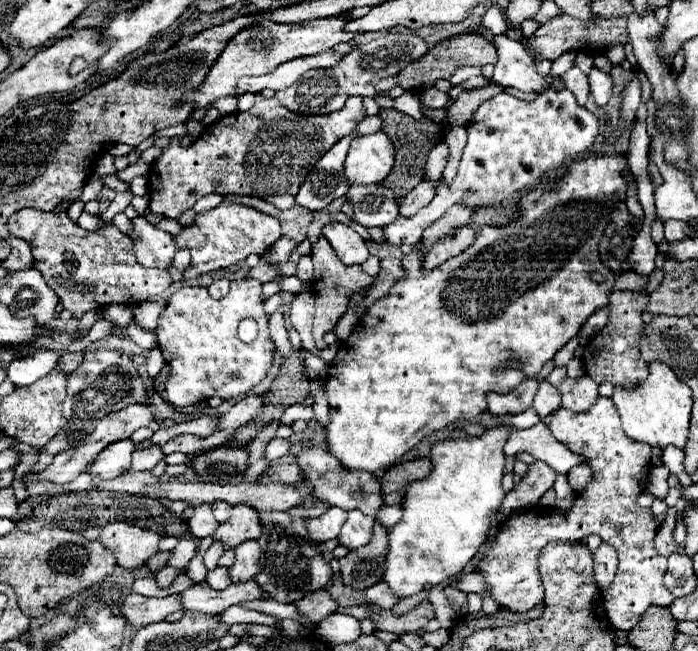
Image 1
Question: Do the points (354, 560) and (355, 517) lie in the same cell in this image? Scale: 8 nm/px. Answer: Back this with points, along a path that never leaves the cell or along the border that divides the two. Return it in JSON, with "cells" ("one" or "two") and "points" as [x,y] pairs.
{"cells":"two","points":[[349,550],[355,550],[360,548],[360,546],[366,546],[366,544],[370,543],[373,536],[373,527],[376,522]]}

